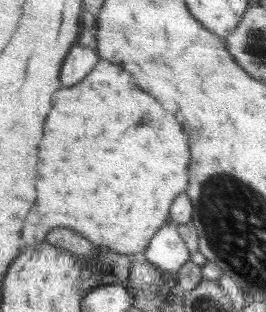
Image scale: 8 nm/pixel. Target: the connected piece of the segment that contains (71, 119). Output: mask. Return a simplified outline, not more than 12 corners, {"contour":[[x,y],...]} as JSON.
{"contour":[[101,59],[61,88],[25,241],[145,257],[189,137]]}

